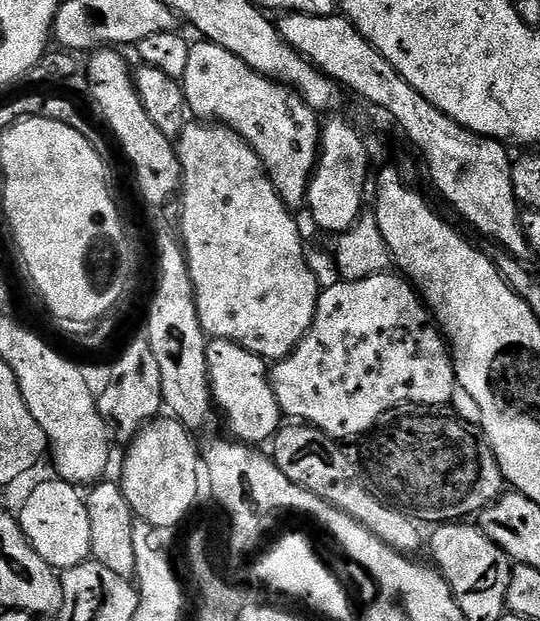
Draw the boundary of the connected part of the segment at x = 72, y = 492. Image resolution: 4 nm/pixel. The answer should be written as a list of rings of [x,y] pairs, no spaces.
[[[60,477],[45,479],[25,499],[21,507],[19,522],[21,532],[27,541],[51,565],[54,571],[60,573],[71,569],[80,563],[90,562],[91,549],[91,517],[87,517],[85,495],[74,484],[66,483]]]

